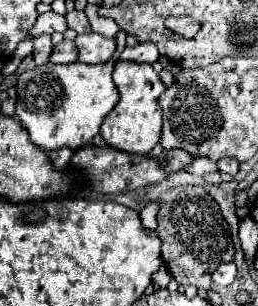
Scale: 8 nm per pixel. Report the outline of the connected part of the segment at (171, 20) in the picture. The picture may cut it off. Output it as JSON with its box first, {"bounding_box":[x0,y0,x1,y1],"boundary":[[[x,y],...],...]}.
{"bounding_box":[165,17,200,39],"boundary":[[[169,17],[165,20],[165,26],[171,27],[174,33],[188,39],[193,37],[200,29],[199,23],[190,17]]]}

